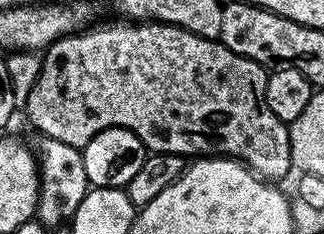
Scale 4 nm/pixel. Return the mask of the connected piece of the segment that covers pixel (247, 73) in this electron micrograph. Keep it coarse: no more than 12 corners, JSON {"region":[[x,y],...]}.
{"region":[[170,23],[56,39],[23,111],[83,148],[291,171],[266,68]]}

